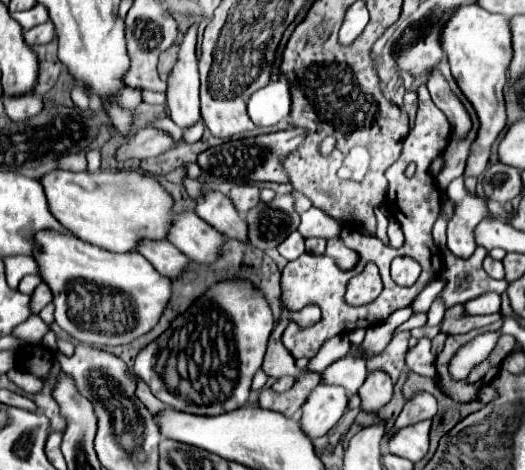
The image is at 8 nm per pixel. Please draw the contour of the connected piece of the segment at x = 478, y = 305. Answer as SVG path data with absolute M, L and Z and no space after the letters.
M486 292L484 296L478 296L476 300L470 300L466 306L468 314L492 314L500 312L500 296L496 292Z

